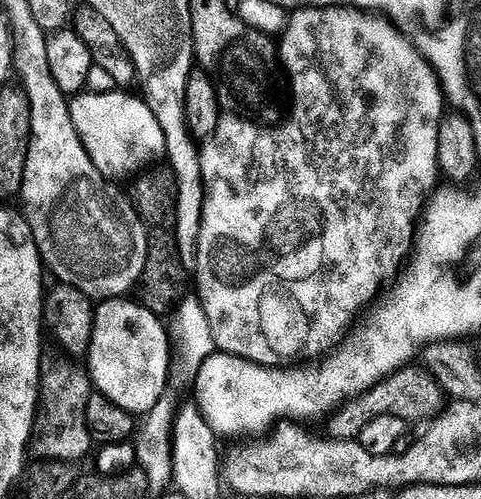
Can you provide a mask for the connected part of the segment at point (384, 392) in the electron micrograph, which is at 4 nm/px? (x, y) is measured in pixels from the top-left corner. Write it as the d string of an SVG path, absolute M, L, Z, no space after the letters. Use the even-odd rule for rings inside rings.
M406 366L398 368L360 396L346 400L328 417L328 435L335 440L352 440L363 425L367 425L377 416L390 416L406 425L407 423L424 425L426 422L436 420L446 407L447 395L432 374L421 366Z

